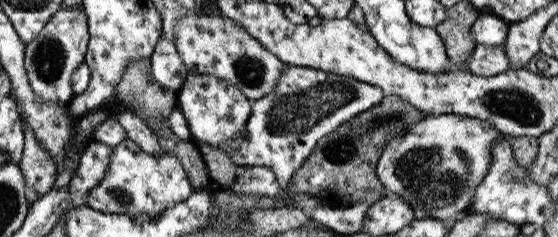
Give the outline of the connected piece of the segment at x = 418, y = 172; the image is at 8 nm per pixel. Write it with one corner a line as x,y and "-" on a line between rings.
438,114
438,115
426,115
420,121
414,122
412,125
405,127
402,135
394,136
394,139
387,143
387,146
383,149
380,159
377,163
376,173
378,179
382,182
382,185
388,191
389,194
397,193
401,195
407,204
412,208
415,219
426,219
433,217
434,219
450,220
453,217
460,217
461,214
469,212
471,207
471,201
475,196
475,189
480,185
480,182
486,177
491,164
491,149
495,143
495,139
501,137
501,131
495,129
494,124
488,120
481,120
478,118
471,118
463,115
456,114

